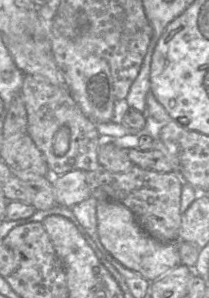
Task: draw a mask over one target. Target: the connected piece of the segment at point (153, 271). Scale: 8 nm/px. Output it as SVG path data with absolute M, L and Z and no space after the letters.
M98 200L96 216L99 240L106 251L128 269L139 273L150 282L181 263L176 243L161 242L147 234L137 223L132 212L121 203Z

